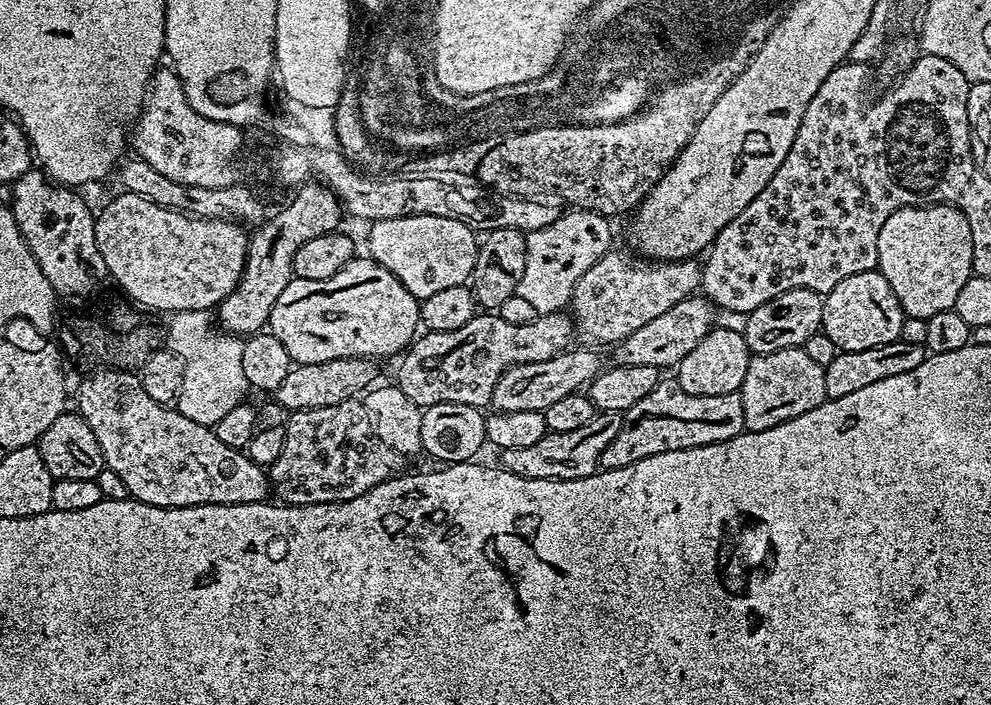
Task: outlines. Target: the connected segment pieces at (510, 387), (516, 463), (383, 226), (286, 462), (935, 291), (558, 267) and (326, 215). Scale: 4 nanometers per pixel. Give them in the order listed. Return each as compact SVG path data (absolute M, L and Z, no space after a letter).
M573 347L554 358L546 358L546 362L526 362L506 370L506 374L498 378L498 386L494 386L491 407L498 412L545 412L550 405L558 402L558 398L566 398L566 394L581 391L595 380L602 370L602 363L595 347L579 347Z
M600 412L586 426L563 434L548 431L538 442L522 446L522 450L503 450L499 463L510 474L518 474L527 480L577 480L592 476L600 468L602 450L614 442L621 417L614 412Z
M410 215L371 223L369 255L391 273L418 300L447 287L467 283L477 261L479 241L473 227L462 220L440 215Z
M360 398L346 402L338 402L338 406L322 406L318 410L302 410L293 412L284 425L284 449L282 454L267 465L266 471L271 489L281 496L288 506L301 504L333 504L350 498L358 498L358 494L366 494L374 486L401 475L405 457L398 451L382 442L371 413Z
M948 204L894 210L878 234L878 270L890 282L905 317L928 320L934 314L953 311L958 293L974 274L970 222Z
M568 210L550 222L550 226L527 233L526 270L522 273L522 282L518 282L516 295L526 298L537 314L567 309L582 274L613 247L608 224L609 217L601 216L599 212Z
M328 186L308 187L301 187L297 191L301 192L289 202L288 212L274 217L273 220L271 217L251 233L248 244L248 263L244 266L244 276L240 279L240 285L218 305L221 320L219 323L229 333L244 338L261 331L267 325L270 314L274 310L274 302L278 302L282 290L286 290L286 286L294 278L292 275L294 254L298 254L302 244L310 242L310 238L335 232L341 227L340 197Z

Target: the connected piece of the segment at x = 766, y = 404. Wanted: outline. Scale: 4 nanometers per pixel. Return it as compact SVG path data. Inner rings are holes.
M803 347L753 355L739 394L742 398L744 426L747 431L770 430L782 422L798 418L827 400L824 368L811 360Z

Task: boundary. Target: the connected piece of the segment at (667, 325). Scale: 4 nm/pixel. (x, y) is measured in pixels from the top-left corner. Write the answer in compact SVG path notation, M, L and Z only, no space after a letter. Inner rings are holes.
M687 296L682 302L678 302L678 306L670 306L666 314L646 322L646 326L634 330L634 334L615 345L615 363L626 366L654 366L661 370L675 369L682 362L682 358L686 358L686 354L690 354L690 350L694 350L694 346L698 346L698 342L702 342L702 338L706 338L706 334L714 326L712 311L714 305L707 296Z

